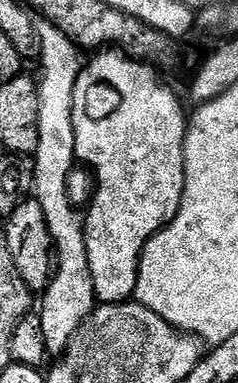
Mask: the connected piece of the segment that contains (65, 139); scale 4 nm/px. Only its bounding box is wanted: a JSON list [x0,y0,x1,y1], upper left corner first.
[33,20,97,356]

